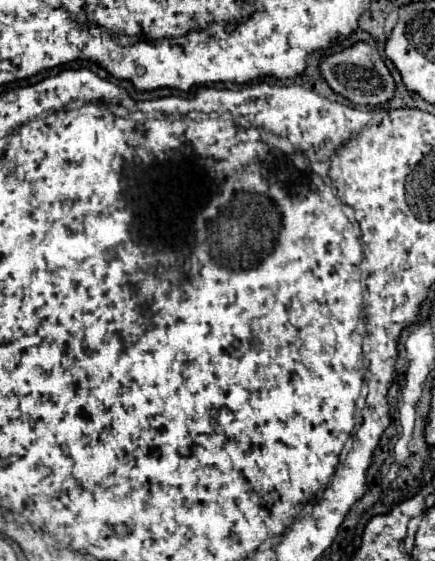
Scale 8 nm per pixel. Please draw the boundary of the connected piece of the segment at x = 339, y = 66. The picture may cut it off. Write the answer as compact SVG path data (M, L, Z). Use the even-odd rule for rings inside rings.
M358 42L348 50L326 56L320 64L320 72L334 92L342 94L344 98L360 106L382 106L390 102L396 94L396 84L390 70L386 68L378 50L366 42Z

